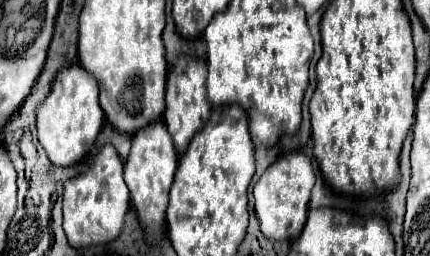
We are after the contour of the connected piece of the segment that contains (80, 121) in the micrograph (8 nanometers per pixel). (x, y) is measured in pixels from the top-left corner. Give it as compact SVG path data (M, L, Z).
M80 65L64 67L52 85L50 95L38 109L38 139L54 165L68 167L78 163L94 145L104 125L104 113L98 105L98 83Z

